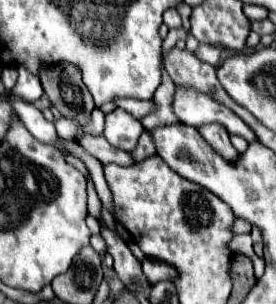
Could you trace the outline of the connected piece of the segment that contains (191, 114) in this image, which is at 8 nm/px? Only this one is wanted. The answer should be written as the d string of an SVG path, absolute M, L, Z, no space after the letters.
M176 87L172 109L174 109L176 117L186 125L202 127L202 125L218 123L218 125L226 127L226 131L230 135L240 135L248 143L258 141L258 137L254 137L254 131L236 113L232 113L228 107L216 103L212 97L198 93L194 89Z

